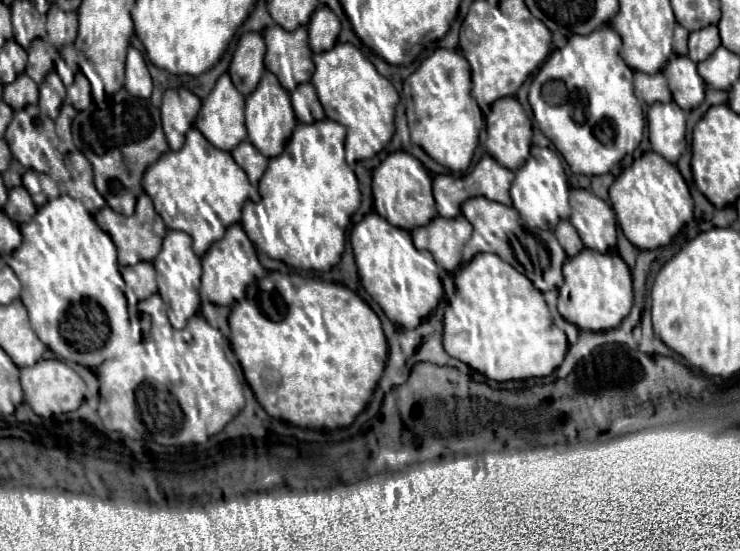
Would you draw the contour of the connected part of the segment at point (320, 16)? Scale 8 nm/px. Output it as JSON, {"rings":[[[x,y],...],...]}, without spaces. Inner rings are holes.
{"rings":[[[319,6],[317,12],[313,12],[307,28],[309,28],[311,50],[317,54],[335,46],[335,40],[341,30],[341,22],[329,6]]]}

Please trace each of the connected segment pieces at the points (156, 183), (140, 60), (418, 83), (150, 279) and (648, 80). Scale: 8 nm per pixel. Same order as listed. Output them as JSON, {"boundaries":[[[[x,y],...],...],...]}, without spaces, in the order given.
{"boundaries":[[[[191,128],[186,134],[185,144],[179,151],[169,151],[149,166],[143,176],[143,189],[151,197],[157,214],[161,216],[168,229],[183,230],[193,238],[193,250],[197,256],[203,256],[213,242],[220,240],[226,229],[237,222],[241,222],[241,210],[247,201],[258,202],[260,195],[256,187],[252,186],[237,168],[235,160],[229,152],[221,152],[213,148],[197,128]]],[[[129,48],[127,50],[126,65],[125,65],[125,88],[137,96],[137,98],[149,98],[153,84],[151,84],[151,76],[145,64],[143,54],[137,48]]],[[[437,48],[405,81],[403,94],[410,98],[406,116],[412,141],[445,168],[465,172],[471,164],[479,130],[485,123],[471,96],[471,68],[465,56],[457,50]]],[[[139,262],[135,266],[125,266],[121,268],[121,276],[125,284],[133,288],[139,300],[145,300],[157,292],[157,282],[155,282],[157,272],[151,262]]],[[[634,71],[633,75],[634,93],[639,100],[645,104],[655,104],[655,102],[671,102],[671,92],[667,88],[665,76],[659,74],[645,74],[645,72]]]]}

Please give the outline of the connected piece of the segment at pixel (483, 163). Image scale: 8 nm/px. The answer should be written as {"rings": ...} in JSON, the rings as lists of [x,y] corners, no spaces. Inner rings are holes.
{"rings":[[[483,156],[479,160],[479,164],[473,168],[473,172],[465,174],[465,176],[451,176],[451,174],[445,174],[445,176],[435,176],[433,178],[433,196],[435,199],[436,210],[443,218],[455,218],[459,216],[459,210],[461,210],[461,204],[467,200],[467,198],[473,198],[473,196],[485,196],[493,202],[499,202],[499,204],[505,204],[505,206],[511,206],[511,198],[509,198],[509,186],[513,182],[513,172],[507,170],[505,166],[497,164],[497,160],[493,160],[491,156]]]}

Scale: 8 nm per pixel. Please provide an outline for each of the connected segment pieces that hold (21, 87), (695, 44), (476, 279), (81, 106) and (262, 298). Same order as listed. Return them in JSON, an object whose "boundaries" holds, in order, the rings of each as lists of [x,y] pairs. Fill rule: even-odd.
{"boundaries":[[[[21,74],[17,76],[15,82],[3,86],[3,100],[13,110],[21,110],[29,104],[37,104],[37,98],[39,98],[39,86],[27,74]]],[[[707,26],[703,30],[691,32],[687,56],[693,62],[701,62],[701,60],[707,60],[719,46],[721,46],[721,38],[719,38],[719,32],[717,32],[717,26]]],[[[477,254],[457,270],[454,283],[458,293],[449,299],[443,319],[443,346],[449,356],[497,382],[549,376],[563,362],[565,332],[553,324],[543,293],[511,264],[497,254]]],[[[77,72],[73,86],[67,88],[67,100],[65,103],[75,106],[75,110],[85,110],[91,104],[91,86],[89,80]]],[[[268,272],[263,280],[259,280],[259,290],[253,294],[253,298],[245,296],[241,302],[237,302],[237,306],[231,310],[229,316],[229,326],[231,326],[231,348],[237,356],[237,360],[241,362],[245,380],[249,382],[249,386],[255,392],[255,398],[259,400],[259,404],[265,408],[265,412],[273,418],[291,422],[295,426],[301,428],[327,428],[327,430],[335,430],[335,428],[345,428],[351,426],[351,422],[355,420],[355,416],[367,406],[381,374],[385,368],[385,356],[387,356],[387,340],[385,334],[381,330],[381,322],[377,318],[377,314],[347,286],[343,284],[335,284],[335,282],[323,282],[323,280],[315,280],[315,278],[301,278],[297,274],[283,274],[281,272]]]]}

